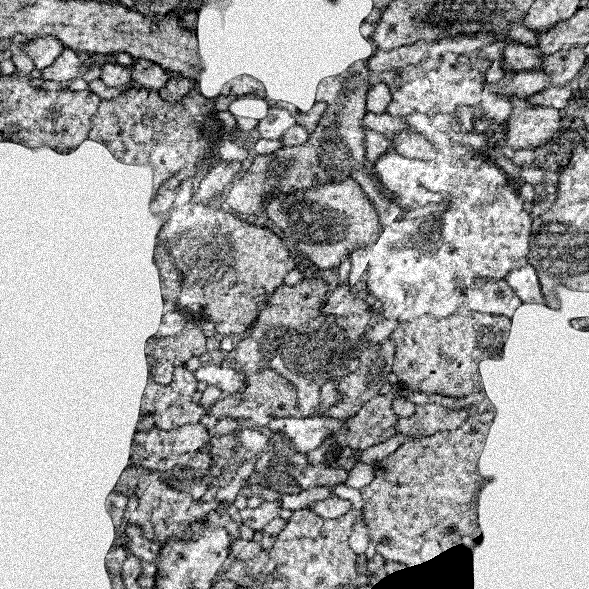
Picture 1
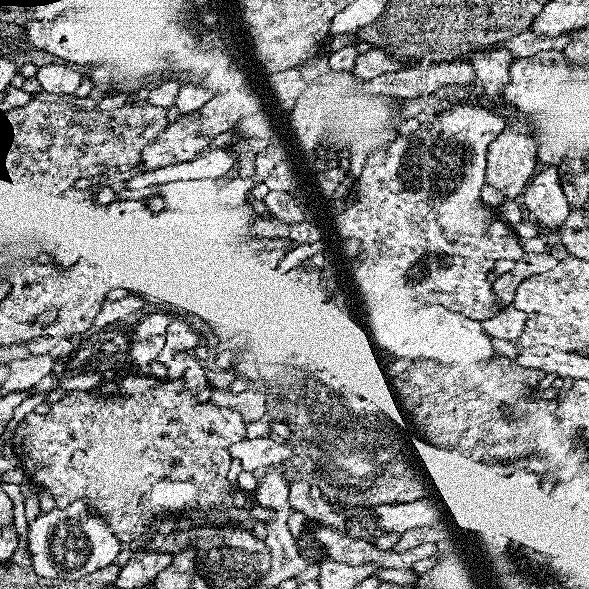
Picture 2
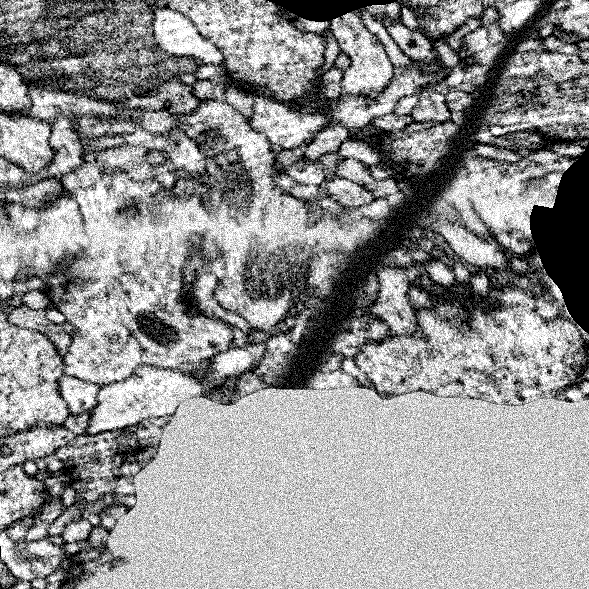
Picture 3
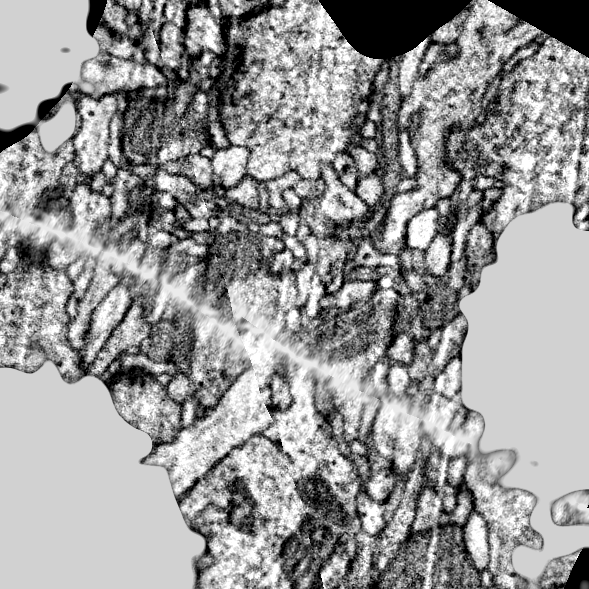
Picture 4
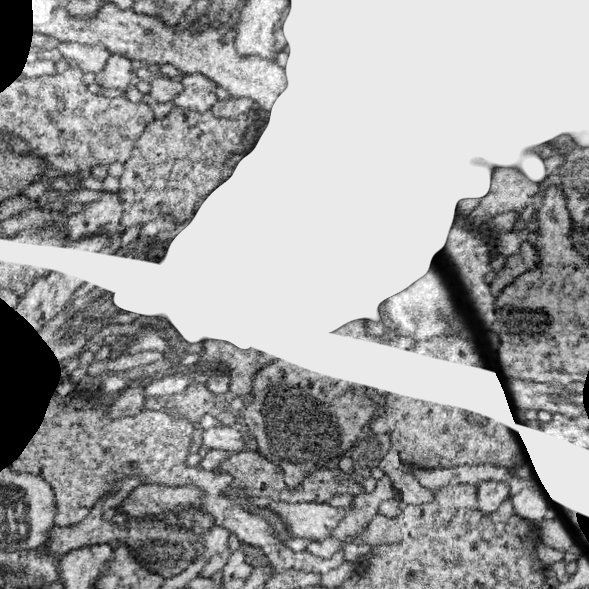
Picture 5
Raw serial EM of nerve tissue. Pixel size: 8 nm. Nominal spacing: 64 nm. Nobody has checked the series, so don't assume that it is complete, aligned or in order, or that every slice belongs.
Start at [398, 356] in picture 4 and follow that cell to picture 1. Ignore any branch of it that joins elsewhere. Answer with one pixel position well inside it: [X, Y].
[215, 184]

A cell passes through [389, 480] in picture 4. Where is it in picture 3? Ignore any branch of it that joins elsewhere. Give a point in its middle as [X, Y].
[184, 154]

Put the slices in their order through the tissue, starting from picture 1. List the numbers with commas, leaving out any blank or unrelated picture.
1, 5, 3, 2, 4

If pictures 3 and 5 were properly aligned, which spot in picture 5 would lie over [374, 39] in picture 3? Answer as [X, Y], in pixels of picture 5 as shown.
[250, 10]

